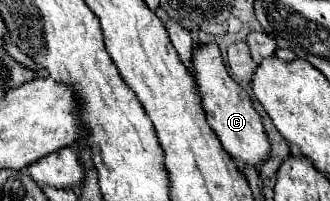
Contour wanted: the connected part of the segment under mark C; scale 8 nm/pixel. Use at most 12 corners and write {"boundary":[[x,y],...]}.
{"boundary":[[216,44],[194,52],[210,128],[236,164],[258,166],[270,142]]}

